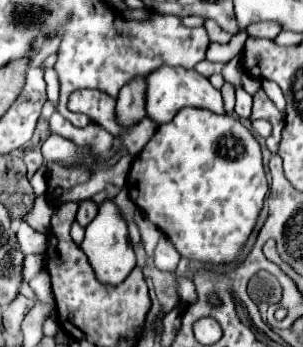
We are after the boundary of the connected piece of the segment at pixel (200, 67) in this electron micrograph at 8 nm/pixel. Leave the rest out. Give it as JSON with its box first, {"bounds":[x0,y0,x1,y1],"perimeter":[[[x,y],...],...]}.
{"bounds":[195,60,223,78],"perimeter":[[[203,60],[203,62],[199,62],[197,66],[195,66],[195,70],[199,72],[199,74],[203,74],[205,78],[209,78],[211,74],[219,74],[221,70],[223,70],[223,62],[221,64],[215,64],[215,62],[209,62],[209,60]]]}

